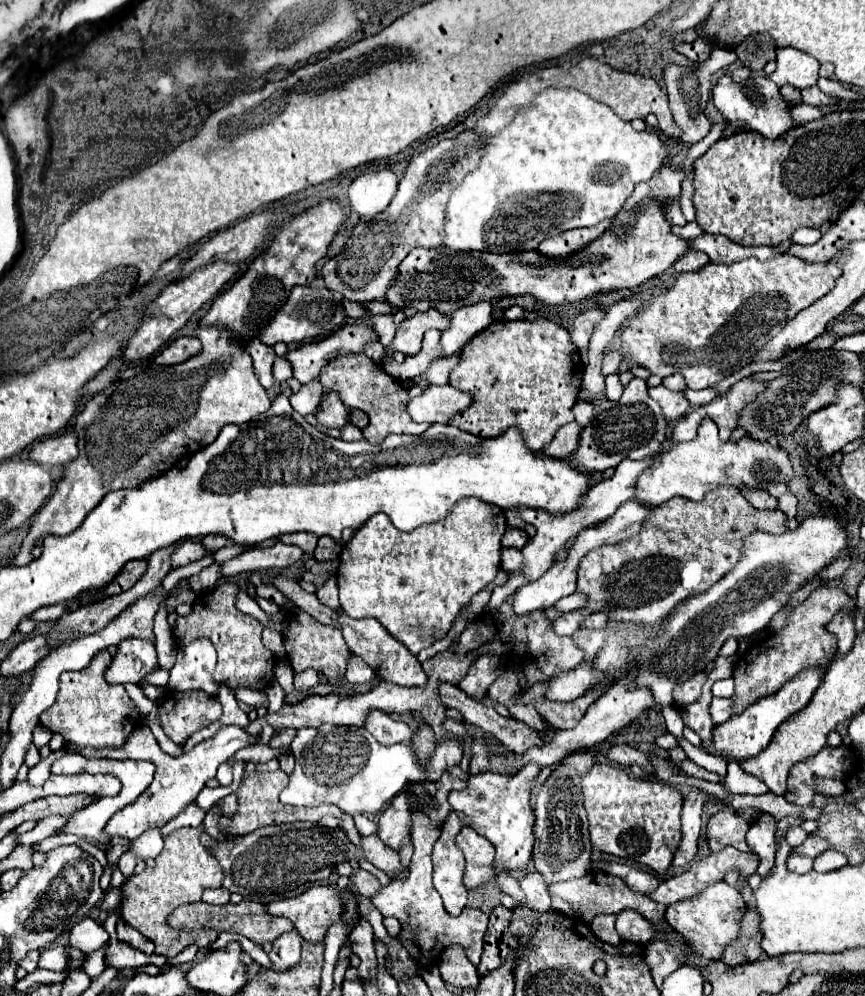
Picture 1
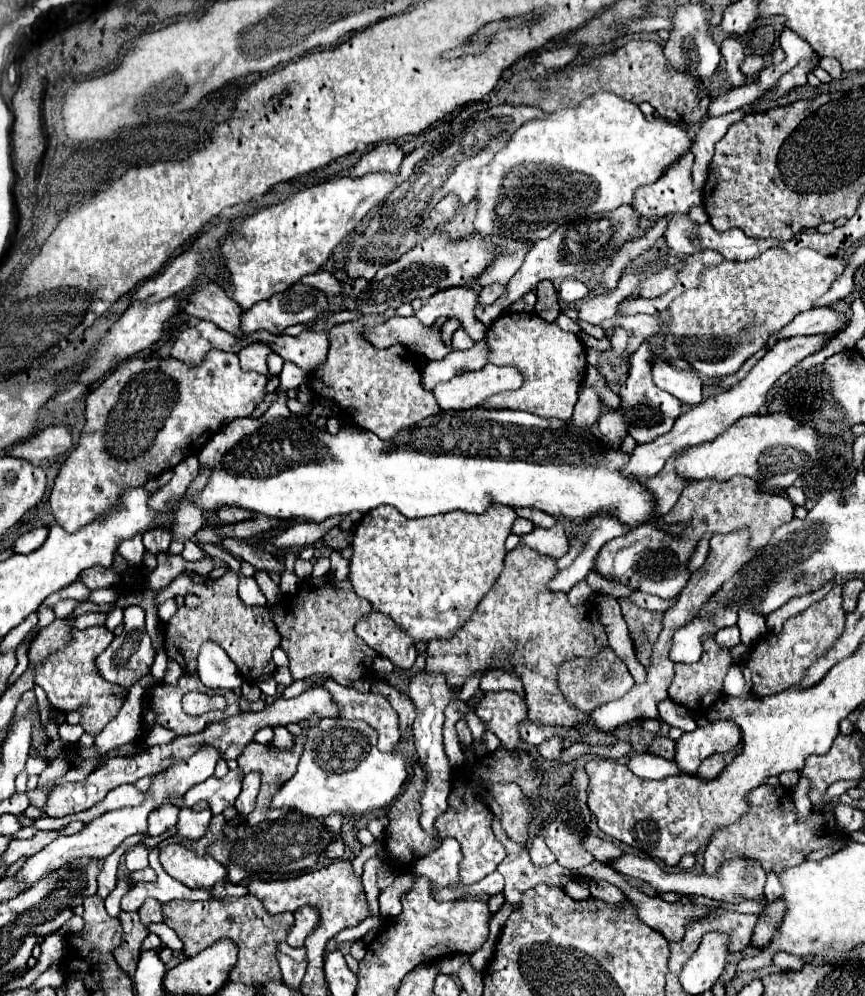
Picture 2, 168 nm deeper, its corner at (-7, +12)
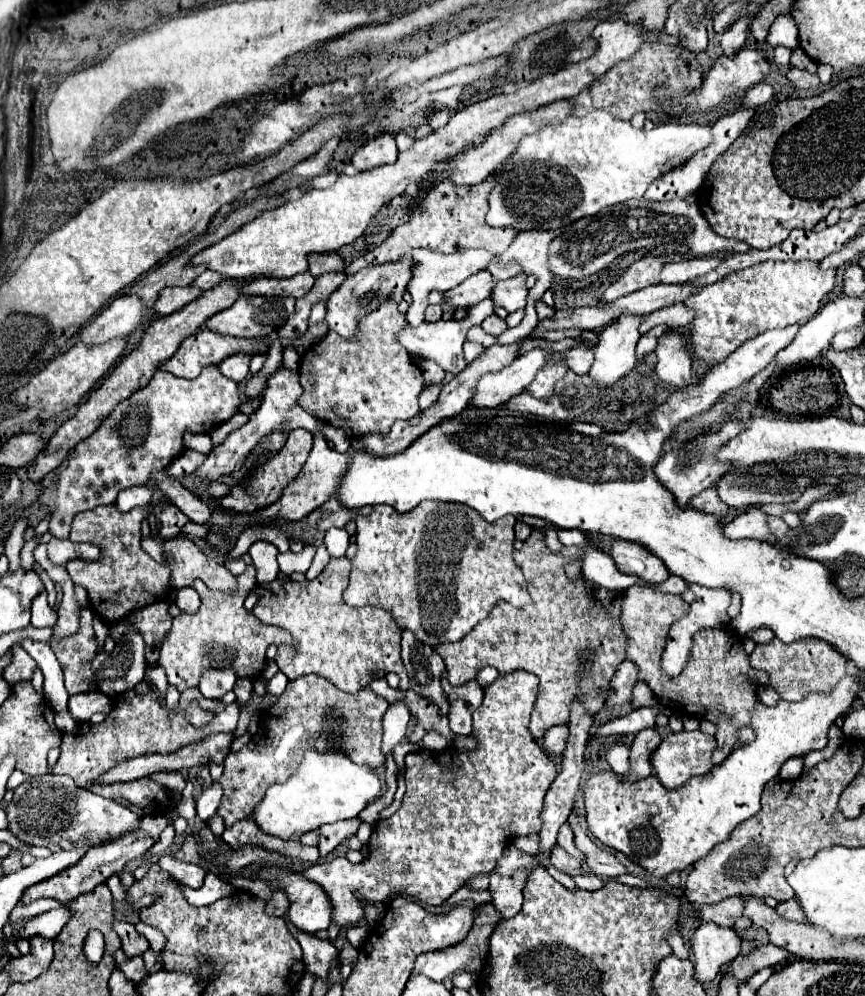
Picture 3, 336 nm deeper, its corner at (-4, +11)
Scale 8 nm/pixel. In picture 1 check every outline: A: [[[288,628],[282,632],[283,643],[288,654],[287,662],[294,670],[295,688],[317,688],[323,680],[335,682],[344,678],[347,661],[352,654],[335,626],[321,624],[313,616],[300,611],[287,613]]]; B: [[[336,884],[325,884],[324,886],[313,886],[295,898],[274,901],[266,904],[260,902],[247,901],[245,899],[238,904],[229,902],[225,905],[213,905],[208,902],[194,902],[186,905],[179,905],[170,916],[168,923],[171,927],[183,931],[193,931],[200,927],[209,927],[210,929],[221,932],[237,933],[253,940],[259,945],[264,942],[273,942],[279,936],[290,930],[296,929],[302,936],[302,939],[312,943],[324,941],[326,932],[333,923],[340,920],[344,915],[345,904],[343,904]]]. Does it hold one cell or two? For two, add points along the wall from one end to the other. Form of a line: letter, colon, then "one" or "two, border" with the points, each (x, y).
A: two, border (294, 673), (311, 668), (316, 670), (323, 679)
B: two, border (267, 905), (267, 909), (272, 914), (286, 917), (295, 928)

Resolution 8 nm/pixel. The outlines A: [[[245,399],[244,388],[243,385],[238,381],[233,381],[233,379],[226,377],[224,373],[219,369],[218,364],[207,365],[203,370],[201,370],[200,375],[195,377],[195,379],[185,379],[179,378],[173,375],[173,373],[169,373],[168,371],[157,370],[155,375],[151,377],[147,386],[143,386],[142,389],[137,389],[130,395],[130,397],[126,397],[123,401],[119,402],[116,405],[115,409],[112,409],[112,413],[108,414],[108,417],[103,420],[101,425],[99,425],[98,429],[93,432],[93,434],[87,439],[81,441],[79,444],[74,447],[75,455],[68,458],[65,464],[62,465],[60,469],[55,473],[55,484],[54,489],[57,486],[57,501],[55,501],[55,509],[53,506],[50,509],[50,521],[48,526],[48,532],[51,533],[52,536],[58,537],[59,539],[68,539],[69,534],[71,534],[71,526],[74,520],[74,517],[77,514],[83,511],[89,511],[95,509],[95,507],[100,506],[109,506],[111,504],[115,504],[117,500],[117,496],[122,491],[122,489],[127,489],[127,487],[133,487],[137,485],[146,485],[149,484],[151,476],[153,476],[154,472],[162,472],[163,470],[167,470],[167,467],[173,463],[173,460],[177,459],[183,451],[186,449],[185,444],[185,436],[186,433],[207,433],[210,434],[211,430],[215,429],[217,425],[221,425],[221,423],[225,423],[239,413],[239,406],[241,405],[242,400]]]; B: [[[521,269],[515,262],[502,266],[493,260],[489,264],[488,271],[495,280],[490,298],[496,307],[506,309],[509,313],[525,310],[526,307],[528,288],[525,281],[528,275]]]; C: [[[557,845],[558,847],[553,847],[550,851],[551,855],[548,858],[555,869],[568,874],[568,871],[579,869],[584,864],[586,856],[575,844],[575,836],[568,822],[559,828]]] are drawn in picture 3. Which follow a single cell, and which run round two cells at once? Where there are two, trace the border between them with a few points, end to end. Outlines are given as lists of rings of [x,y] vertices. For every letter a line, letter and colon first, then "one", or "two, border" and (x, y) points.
A: one
B: two, border (522, 273), (517, 273), (509, 278), (495, 280)
C: two, border (558, 846), (562, 846), (582, 863)

